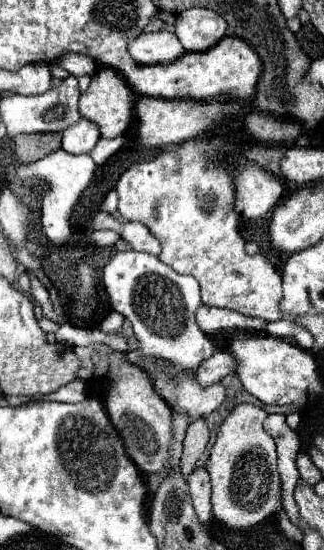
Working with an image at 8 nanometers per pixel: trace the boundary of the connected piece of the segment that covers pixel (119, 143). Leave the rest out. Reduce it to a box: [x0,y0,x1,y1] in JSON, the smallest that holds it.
[91,133,127,165]

